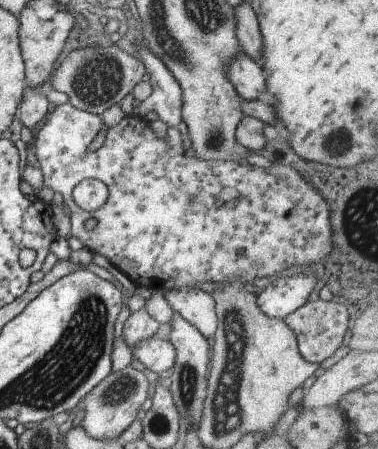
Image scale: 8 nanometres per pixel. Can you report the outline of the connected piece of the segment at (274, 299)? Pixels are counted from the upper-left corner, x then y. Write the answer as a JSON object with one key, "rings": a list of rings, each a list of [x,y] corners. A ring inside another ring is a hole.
{"rings":[[[313,276],[277,278],[260,292],[255,292],[256,306],[263,315],[284,320],[307,301],[315,282]]]}

